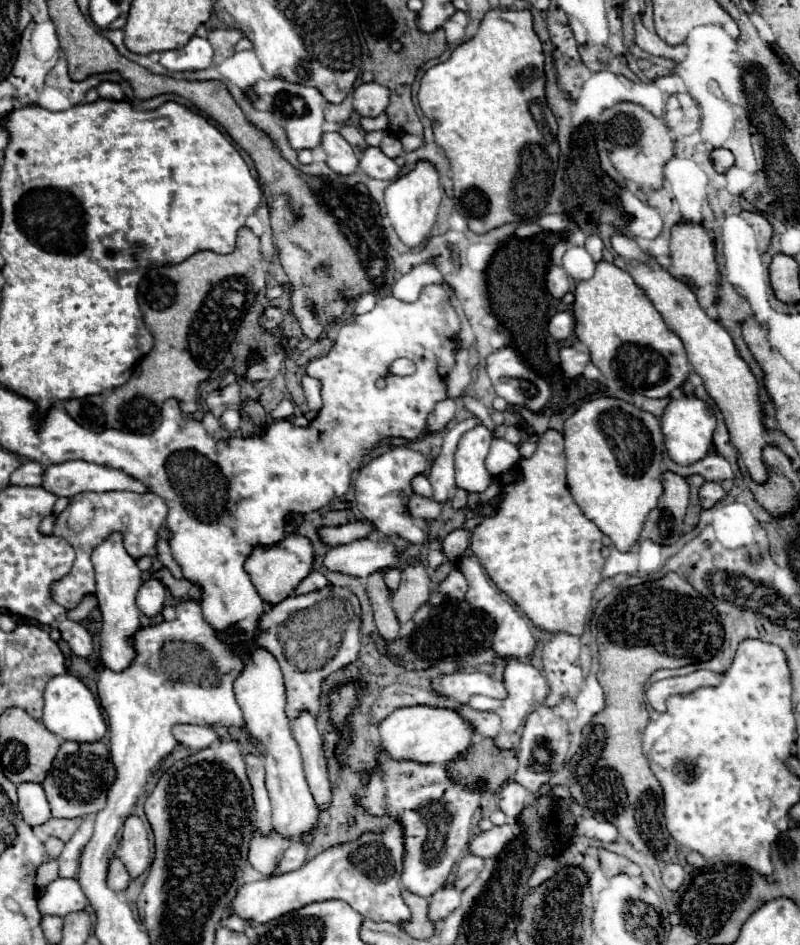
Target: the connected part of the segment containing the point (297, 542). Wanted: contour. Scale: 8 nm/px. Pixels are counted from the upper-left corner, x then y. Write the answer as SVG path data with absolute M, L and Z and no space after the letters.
M288 535L286 539L282 539L276 545L254 547L254 551L246 559L244 569L250 575L260 597L266 603L276 605L282 599L286 599L288 595L292 595L294 589L300 585L300 581L308 577L308 573L312 571L312 563L314 563L314 549L312 549L310 539L302 535Z

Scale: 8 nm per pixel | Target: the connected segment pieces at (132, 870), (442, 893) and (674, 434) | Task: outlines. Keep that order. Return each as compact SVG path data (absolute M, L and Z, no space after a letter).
M138 817L126 819L124 837L122 837L120 847L116 851L116 857L124 863L124 867L128 869L132 879L142 875L150 867L150 863L152 863L150 841L148 841L148 833L146 833L144 823Z
M448 883L440 891L436 891L430 897L430 919L438 921L438 919L448 917L460 905L460 895L462 893L452 883Z
M682 395L680 399L670 399L662 415L662 433L666 443L666 453L678 465L690 465L704 459L712 447L712 433L716 429L716 419L710 405L694 395Z

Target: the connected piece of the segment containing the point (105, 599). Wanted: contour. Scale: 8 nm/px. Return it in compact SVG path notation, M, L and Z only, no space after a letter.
M120 533L110 535L102 545L94 549L92 563L96 569L96 599L102 613L100 659L106 669L122 673L136 657L136 649L130 645L130 637L134 637L134 633L140 629L140 611L134 597L142 585L142 571L138 569L136 561L126 553Z

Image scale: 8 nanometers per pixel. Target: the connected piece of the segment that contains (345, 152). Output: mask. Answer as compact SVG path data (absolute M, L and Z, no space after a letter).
M340 133L322 135L322 149L326 151L328 167L338 175L354 175L358 171L358 155Z

